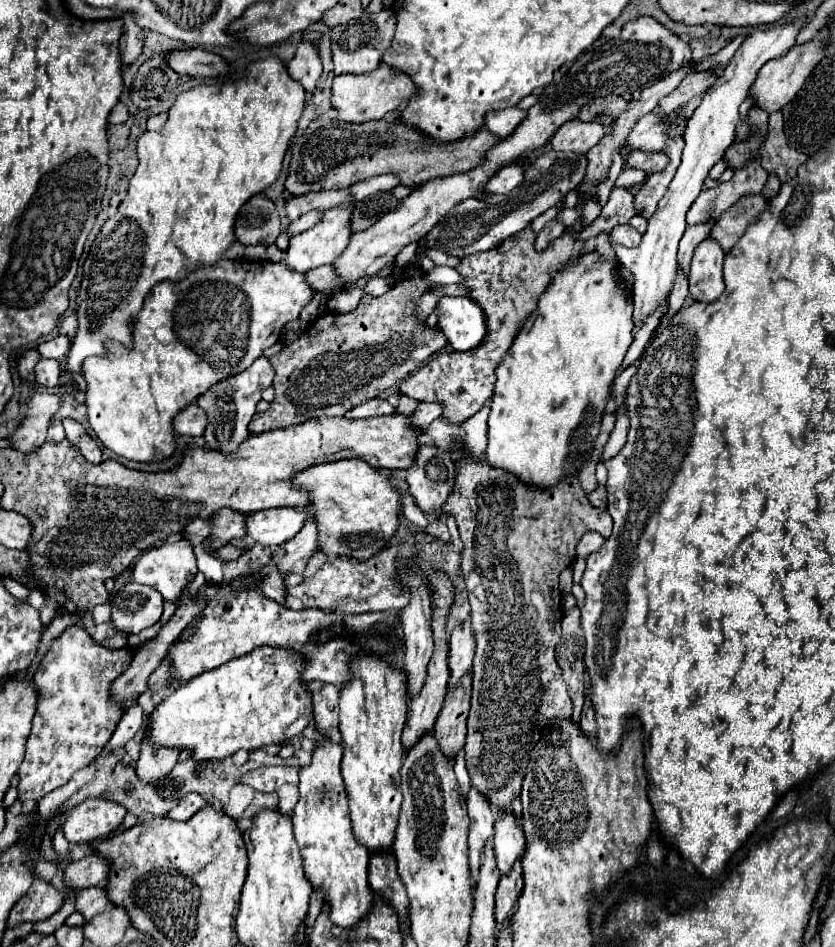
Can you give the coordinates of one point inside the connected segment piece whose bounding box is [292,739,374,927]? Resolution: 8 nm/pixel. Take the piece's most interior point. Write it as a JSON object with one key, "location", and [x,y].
{"location":[335,864]}

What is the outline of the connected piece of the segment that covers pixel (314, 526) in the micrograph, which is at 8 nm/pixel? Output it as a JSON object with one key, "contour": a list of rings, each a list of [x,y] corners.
{"contour":[[[308,519],[304,523],[304,527],[300,529],[300,533],[290,539],[288,543],[282,545],[286,549],[286,557],[282,561],[278,561],[278,571],[304,571],[304,567],[308,565],[310,557],[318,551],[318,523],[316,519]]]}

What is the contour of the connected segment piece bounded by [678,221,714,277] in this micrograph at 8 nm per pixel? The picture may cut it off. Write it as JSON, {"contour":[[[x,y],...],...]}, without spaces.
{"contour":[[[712,221],[710,223],[702,223],[702,225],[694,225],[688,227],[684,237],[680,239],[680,247],[678,247],[678,267],[680,271],[688,277],[688,269],[690,269],[690,261],[694,255],[694,249],[698,247],[700,241],[704,241],[708,237],[708,231],[712,229]]]}

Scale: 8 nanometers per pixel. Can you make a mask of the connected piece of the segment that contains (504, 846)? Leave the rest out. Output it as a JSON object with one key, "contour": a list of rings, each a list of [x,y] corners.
{"contour":[[[512,813],[498,815],[494,825],[494,853],[502,875],[512,871],[514,863],[524,857],[524,831]]]}

